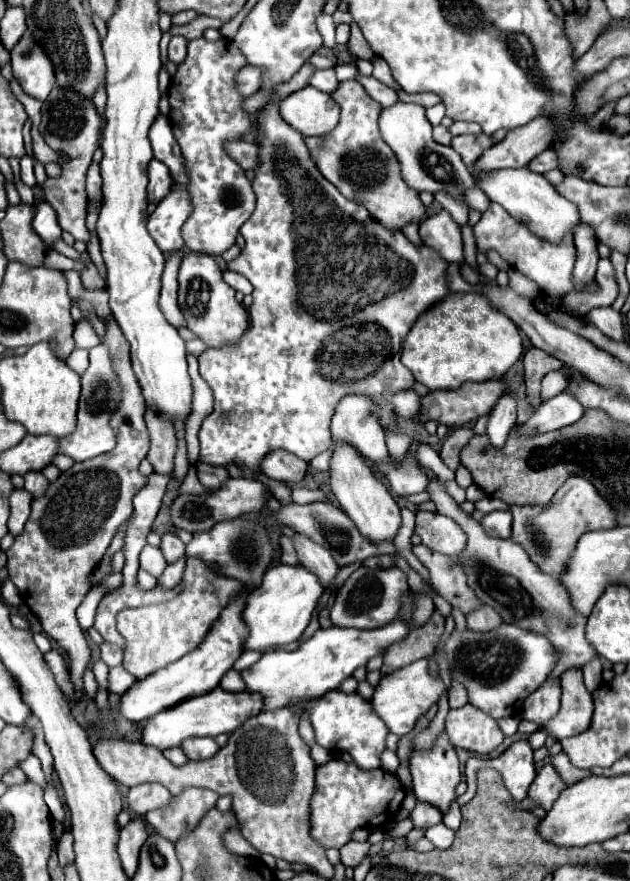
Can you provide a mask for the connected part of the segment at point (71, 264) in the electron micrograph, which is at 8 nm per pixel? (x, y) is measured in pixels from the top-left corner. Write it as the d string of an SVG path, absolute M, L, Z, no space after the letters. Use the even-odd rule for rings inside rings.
M51 249L46 253L43 265L62 272L75 270L78 271L78 273L82 273L82 269L84 269L84 263L82 261L74 261L62 254L52 254Z

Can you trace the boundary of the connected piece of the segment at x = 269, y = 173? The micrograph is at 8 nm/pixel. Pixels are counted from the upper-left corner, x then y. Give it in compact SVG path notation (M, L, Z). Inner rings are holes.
M266 105L258 117L256 117L256 129L254 129L256 137L258 137L258 145L260 145L260 165L254 169L256 177L252 181L254 193L258 197L256 203L256 211L250 215L250 219L242 225L240 233L246 241L242 253L228 263L228 269L244 275L252 285L254 285L254 303L250 307L250 327L248 331L242 335L240 343L236 345L226 345L224 349L208 349L198 361L200 361L200 375L204 377L204 381L212 387L214 391L214 411L204 419L202 427L200 427L200 459L208 465L228 465L234 463L242 469L258 469L262 457L276 449L282 447L294 455L298 455L302 461L310 463L318 453L330 449L330 417L334 415L334 409L338 405L338 401L346 395L364 395L368 399L372 399L374 403L374 413L376 419L382 427L392 425L394 421L394 403L392 397L398 391L404 389L412 389L416 379L414 375L400 363L400 349L404 341L404 337L408 335L410 327L414 325L414 321L418 319L420 313L428 311L432 305L436 305L438 301L442 301L448 295L448 285L446 285L446 267L448 263L440 259L438 253L434 253L434 249L426 249L426 245L414 245L410 243L402 231L394 231L384 227L382 223L378 223L366 207L346 199L328 179L324 179L324 175L316 169L314 161L310 159L308 147L304 145L304 137L292 129L278 113L278 105Z

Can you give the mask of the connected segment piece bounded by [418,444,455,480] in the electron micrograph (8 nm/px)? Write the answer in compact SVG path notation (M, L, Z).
M422 444L418 450L418 459L423 466L431 469L442 480L455 478L455 473L444 464L439 453L432 447Z

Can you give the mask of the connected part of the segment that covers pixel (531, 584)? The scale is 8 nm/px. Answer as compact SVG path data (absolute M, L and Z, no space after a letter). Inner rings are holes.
M428 481L426 491L430 493L430 499L434 501L438 513L452 517L468 535L468 547L456 559L456 563L462 565L468 583L476 591L478 599L484 605L490 605L494 611L498 611L504 623L518 625L520 629L530 629L532 633L546 637L554 647L562 651L560 663L548 677L558 679L566 669L580 669L588 661L592 661L596 657L596 651L584 637L586 617L572 607L570 595L566 593L562 581L542 573L530 561L530 557L526 557L526 551L520 545L516 545L512 539L488 537L478 521L470 519L464 511L458 509L456 501L446 493L440 481Z

